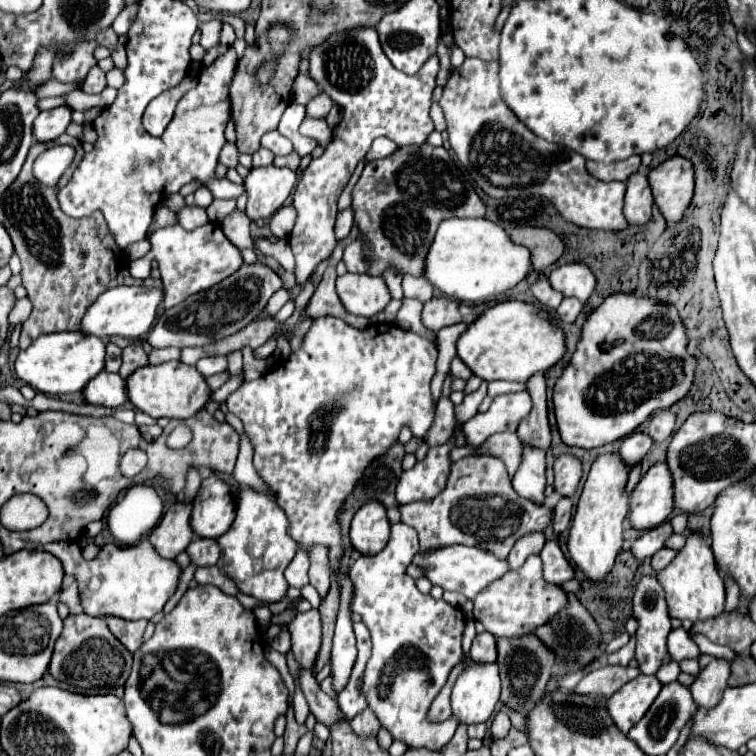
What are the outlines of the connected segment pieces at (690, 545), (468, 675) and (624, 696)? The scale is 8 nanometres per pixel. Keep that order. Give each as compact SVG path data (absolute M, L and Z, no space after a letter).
M698 532L688 534L686 546L678 552L674 562L670 562L670 566L666 566L666 570L658 574L658 578L662 578L662 586L666 590L666 602L668 602L668 610L672 618L704 622L724 612L724 598L726 598L724 580L718 572L714 554L704 542L702 534Z
M470 658L452 686L452 712L460 722L486 722L500 698L498 664L478 664Z
M638 676L636 680L624 684L614 696L608 698L608 712L620 732L628 734L628 730L640 722L646 710L652 706L660 692L662 684L656 676Z

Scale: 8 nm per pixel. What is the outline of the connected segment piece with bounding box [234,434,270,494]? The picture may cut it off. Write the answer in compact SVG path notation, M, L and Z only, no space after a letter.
M246 434L240 436L240 454L238 454L238 462L236 462L236 468L234 468L234 478L240 486L250 486L254 490L262 490L262 492L268 492L264 482L260 482L260 478L256 478L256 470L252 466L252 454L254 454L254 448L252 448L252 442Z

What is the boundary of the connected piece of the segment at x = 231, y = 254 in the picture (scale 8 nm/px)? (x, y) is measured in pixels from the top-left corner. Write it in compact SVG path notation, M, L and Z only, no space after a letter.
M180 224L162 228L150 236L150 244L152 244L150 254L154 256L162 272L162 282L166 290L166 298L164 298L166 310L184 302L188 296L208 290L214 284L222 282L224 278L234 274L244 262L240 250L224 236L218 224L206 224L192 232L184 230Z

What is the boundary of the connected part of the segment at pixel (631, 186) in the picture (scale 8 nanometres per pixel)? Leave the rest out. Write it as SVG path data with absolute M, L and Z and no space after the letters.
M632 174L626 182L626 200L624 200L624 216L634 226L644 226L652 220L652 192L644 174Z

